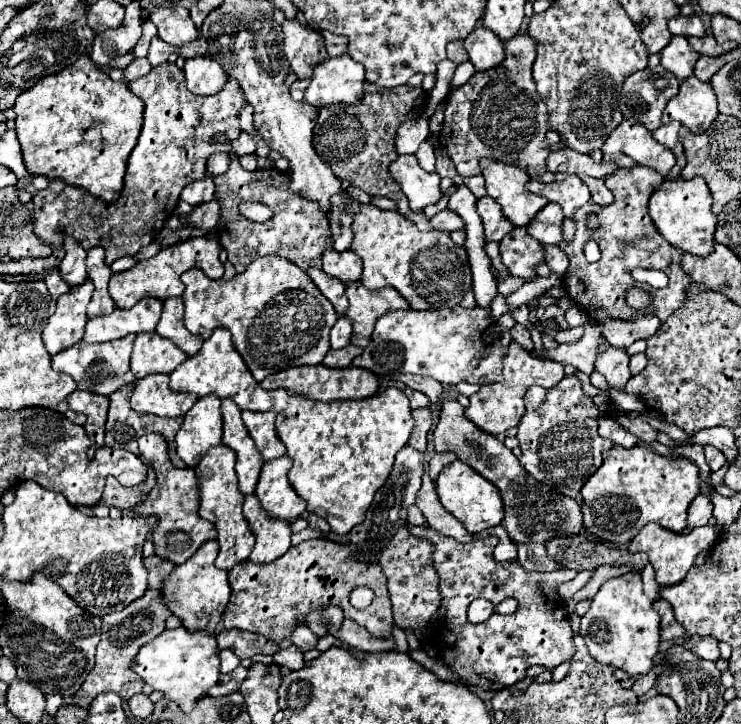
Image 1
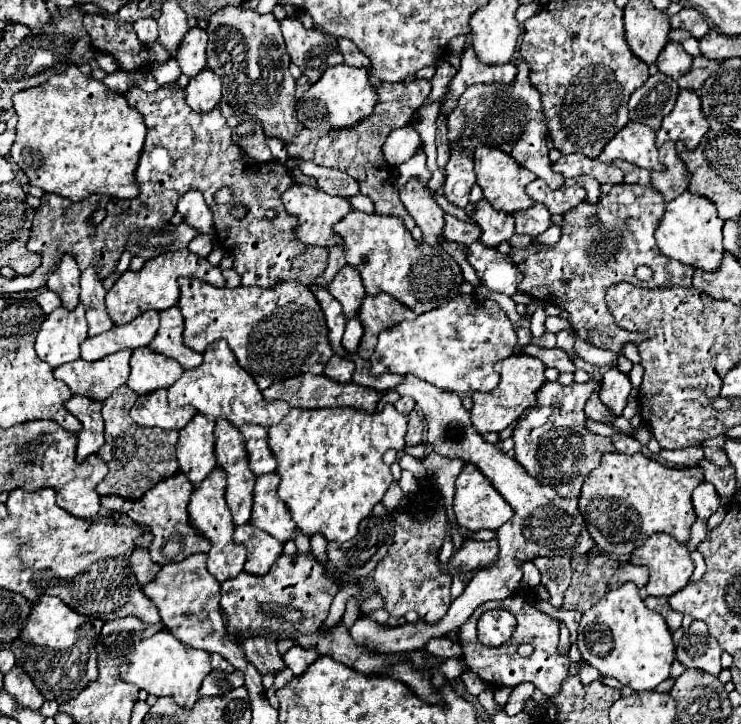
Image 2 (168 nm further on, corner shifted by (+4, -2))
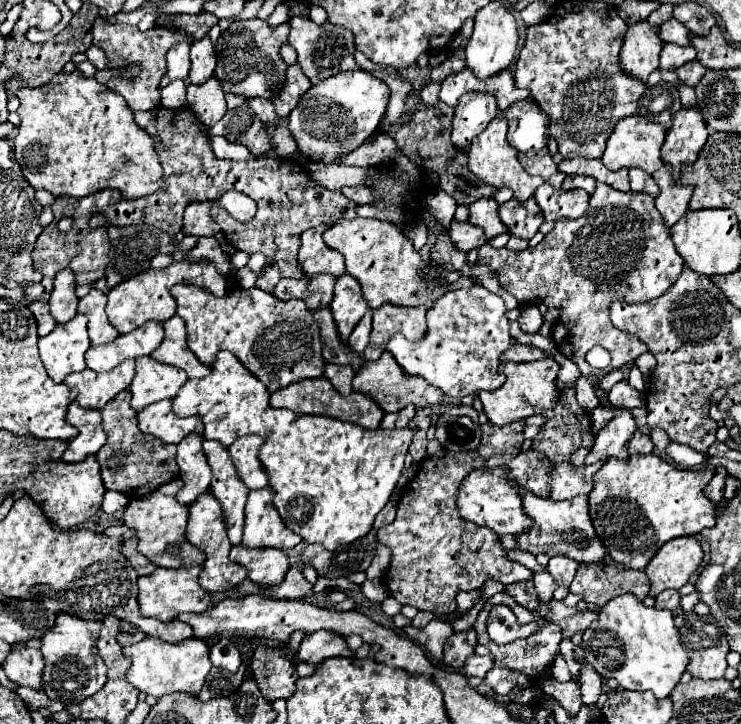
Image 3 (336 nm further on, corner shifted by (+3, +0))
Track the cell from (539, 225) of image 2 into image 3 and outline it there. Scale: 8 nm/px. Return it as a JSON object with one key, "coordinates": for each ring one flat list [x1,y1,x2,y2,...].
{"coordinates":[[533,198,525,200,523,204,517,204,515,208,513,208,513,200,501,204,499,216,501,216,501,222,509,228,509,234,525,240,531,240,537,234,539,226,543,224,541,208]]}

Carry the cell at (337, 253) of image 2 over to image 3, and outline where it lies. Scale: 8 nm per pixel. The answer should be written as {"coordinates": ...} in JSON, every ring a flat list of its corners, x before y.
{"coordinates":[[319,274,319,276,303,276,297,280,281,280,273,294,281,300,303,300,309,308,309,312,315,312,319,308,329,306,331,298,333,298,333,286,335,286,335,278,329,278,329,274]]}

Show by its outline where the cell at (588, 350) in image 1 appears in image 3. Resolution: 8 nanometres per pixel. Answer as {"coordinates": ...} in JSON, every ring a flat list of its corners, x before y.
{"coordinates":[[513,344,509,350,505,350,501,354,503,362,507,362,507,360,511,360,511,362,531,362,531,360,541,360,541,358,545,358,543,350,539,350,535,346,525,346,525,344]]}

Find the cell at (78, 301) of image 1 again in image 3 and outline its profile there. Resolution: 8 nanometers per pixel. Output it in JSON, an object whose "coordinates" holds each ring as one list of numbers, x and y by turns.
{"coordinates":[[77,314,67,324,57,324,51,334,39,338,39,356,49,378,57,384,71,372,85,370,85,352,89,350,87,318]]}

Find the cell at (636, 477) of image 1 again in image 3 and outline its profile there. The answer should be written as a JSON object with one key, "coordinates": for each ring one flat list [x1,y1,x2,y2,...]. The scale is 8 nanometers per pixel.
{"coordinates":[[635,454,629,462,617,462,609,458,603,468,595,474,595,486,589,494,589,508,595,532,609,556,633,570,645,570,649,560,657,554,659,546,679,536,693,536,703,528,715,524,715,504,703,494,703,488,715,476,715,468,707,466,703,470,681,470,657,454]]}

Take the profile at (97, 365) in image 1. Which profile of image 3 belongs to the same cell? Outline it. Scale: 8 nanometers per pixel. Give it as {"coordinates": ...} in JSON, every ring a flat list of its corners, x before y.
{"coordinates":[[121,362,121,366,117,366,117,370,111,370,109,374,97,374,85,368,83,372,69,374,69,378,65,378,63,382,79,390,77,396,79,406,101,410,113,396,129,388,133,376,135,376,135,362]]}

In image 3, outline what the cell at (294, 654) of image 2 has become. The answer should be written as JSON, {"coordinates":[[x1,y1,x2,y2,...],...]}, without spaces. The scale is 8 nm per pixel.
{"coordinates":[[317,630,303,638,297,654,299,654,299,662,321,664,327,658,351,656,353,652,347,648,345,638,341,634,329,630]]}

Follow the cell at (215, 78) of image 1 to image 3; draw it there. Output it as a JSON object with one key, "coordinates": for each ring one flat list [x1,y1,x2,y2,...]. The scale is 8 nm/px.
{"coordinates":[[209,78,201,86,191,84,187,88,187,106,207,128,215,126,227,112,225,96,217,78]]}

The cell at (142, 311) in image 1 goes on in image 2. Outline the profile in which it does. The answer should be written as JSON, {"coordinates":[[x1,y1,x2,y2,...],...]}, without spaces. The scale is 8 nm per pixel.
{"coordinates":[[146,310,140,316,136,316,132,322,114,326,98,336,88,336,80,344,80,352,84,360,100,360,112,352,118,352,122,348,140,348,148,346,152,338,156,336,160,318,156,310]]}

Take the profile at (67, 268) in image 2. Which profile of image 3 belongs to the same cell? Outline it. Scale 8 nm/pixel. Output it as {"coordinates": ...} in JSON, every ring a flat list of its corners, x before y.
{"coordinates":[[61,270,55,276,55,290,49,298,49,312,57,324,69,322,77,314,77,302,75,296,75,274,71,270]]}

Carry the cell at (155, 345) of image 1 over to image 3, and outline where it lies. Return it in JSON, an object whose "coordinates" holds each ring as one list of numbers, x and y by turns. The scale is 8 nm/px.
{"coordinates":[[137,358,135,360,135,370,137,370,137,374,135,374,135,378,133,378,131,386,129,386,129,392,133,394,131,408,135,412,141,412,145,406,149,406,153,402,159,402,159,400,165,400,165,398,173,400,177,396,179,388,187,382,185,372,177,370,175,366,165,366,161,362,153,362,153,358]]}

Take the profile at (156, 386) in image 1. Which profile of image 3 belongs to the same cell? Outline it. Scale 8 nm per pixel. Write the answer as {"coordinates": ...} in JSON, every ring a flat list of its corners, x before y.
{"coordinates":[[157,402,153,406,147,406,141,410,141,414,137,414,137,418,139,430,143,434,161,438,165,444,179,444,191,432,203,434,201,418,177,418,171,410,171,402]]}

